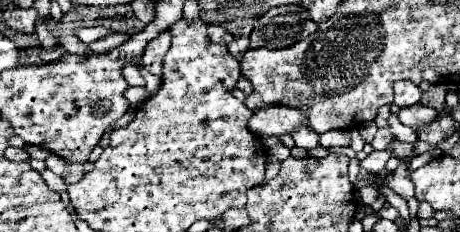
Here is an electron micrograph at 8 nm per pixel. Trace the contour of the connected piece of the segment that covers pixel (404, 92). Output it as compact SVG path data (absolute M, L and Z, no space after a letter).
M397 81L395 83L395 103L399 107L409 107L421 101L421 89L411 81Z

